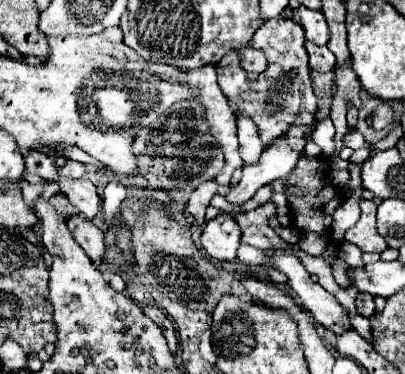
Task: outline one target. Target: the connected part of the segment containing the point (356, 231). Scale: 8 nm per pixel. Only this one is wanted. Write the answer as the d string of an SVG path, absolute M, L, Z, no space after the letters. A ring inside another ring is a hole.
M361 200L361 218L345 234L345 240L359 246L361 252L383 252L387 248L385 240L377 234L375 228L375 202Z

